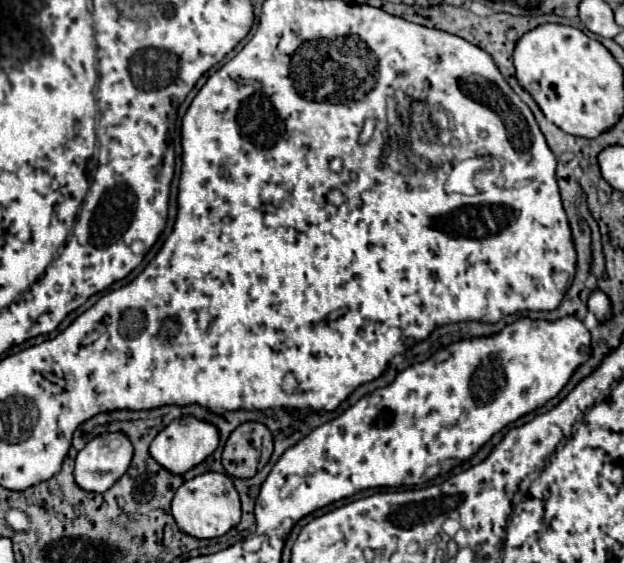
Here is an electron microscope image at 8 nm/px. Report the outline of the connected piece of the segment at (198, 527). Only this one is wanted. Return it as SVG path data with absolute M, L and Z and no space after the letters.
M201 473L189 481L185 481L171 503L171 511L179 529L197 539L213 539L225 535L233 525L241 519L241 503L239 493L233 487L233 481L225 473Z

